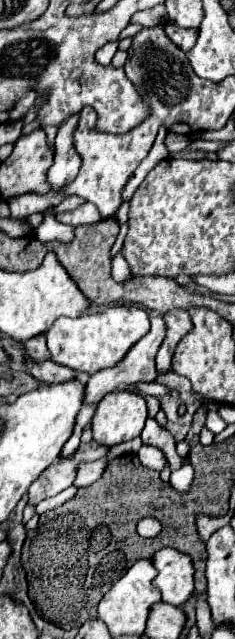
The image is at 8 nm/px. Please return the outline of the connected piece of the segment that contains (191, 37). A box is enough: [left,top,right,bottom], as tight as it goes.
[166,23,198,51]

